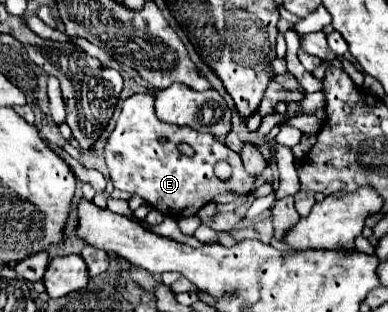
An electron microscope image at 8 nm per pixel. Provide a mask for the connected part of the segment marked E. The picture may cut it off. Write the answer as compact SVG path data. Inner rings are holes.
M135 93L123 103L117 127L107 139L105 157L115 189L137 193L151 207L173 219L195 215L217 195L237 193L239 197L243 197L253 191L255 183L255 179L243 169L239 153L231 151L213 135L189 131L189 127L165 127L165 123L161 123L153 111L151 93ZM163 137L167 137L165 143L161 143ZM181 143L191 145L195 149L195 155L183 155L179 151ZM117 155L121 155L121 161L117 159ZM217 161L227 161L233 167L233 175L229 181L221 181L215 177L213 167Z

